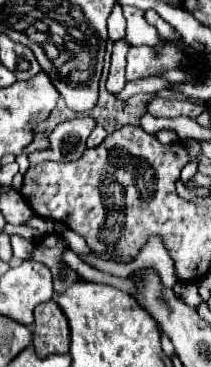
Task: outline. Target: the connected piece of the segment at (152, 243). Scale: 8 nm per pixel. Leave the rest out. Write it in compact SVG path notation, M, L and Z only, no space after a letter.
M152 235L146 241L146 245L142 247L142 251L138 253L138 257L130 265L148 265L148 267L156 269L160 273L160 279L168 287L174 287L174 284L178 281L176 279L176 269L174 269L174 259L166 251L160 235Z

